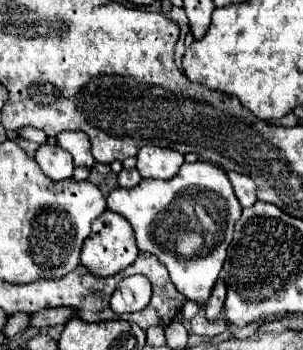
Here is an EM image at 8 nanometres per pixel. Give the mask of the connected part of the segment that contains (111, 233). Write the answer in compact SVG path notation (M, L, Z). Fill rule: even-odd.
M107 210L93 222L91 234L85 240L83 250L81 250L81 264L85 268L89 268L91 274L109 278L109 276L125 270L127 266L131 266L135 262L137 254L139 254L139 250L135 246L135 236L133 236L133 230L129 228L129 222L123 216L117 216L115 212Z

